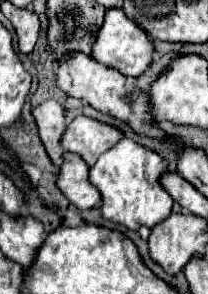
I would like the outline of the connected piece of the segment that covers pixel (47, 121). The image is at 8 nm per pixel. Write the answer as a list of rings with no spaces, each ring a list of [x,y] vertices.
[[[46,100],[40,106],[32,108],[32,116],[36,120],[40,140],[46,148],[52,164],[60,166],[62,154],[64,154],[64,150],[60,146],[60,138],[62,138],[62,132],[66,130],[66,116],[64,116],[62,104],[58,104],[56,100]]]

